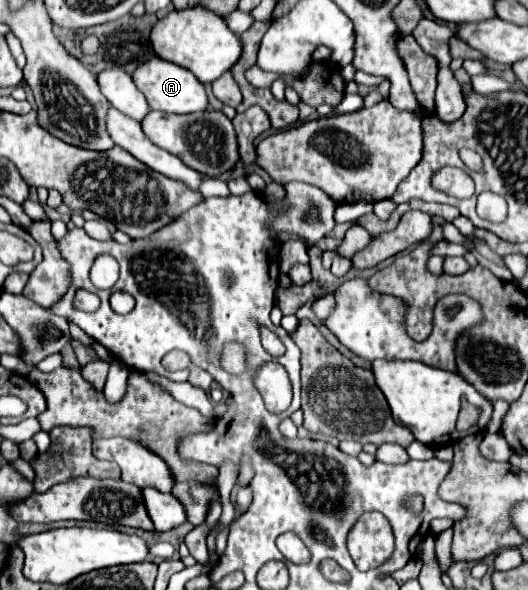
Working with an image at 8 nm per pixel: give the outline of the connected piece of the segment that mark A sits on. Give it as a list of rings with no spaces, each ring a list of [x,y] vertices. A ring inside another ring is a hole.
[[[154,56],[152,60],[148,60],[148,64],[140,64],[140,68],[132,72],[132,80],[136,88],[146,96],[148,106],[152,110],[162,110],[172,114],[190,114],[190,112],[202,112],[208,108],[208,96],[202,82],[198,82],[198,78],[190,70],[176,66],[168,60]]]

